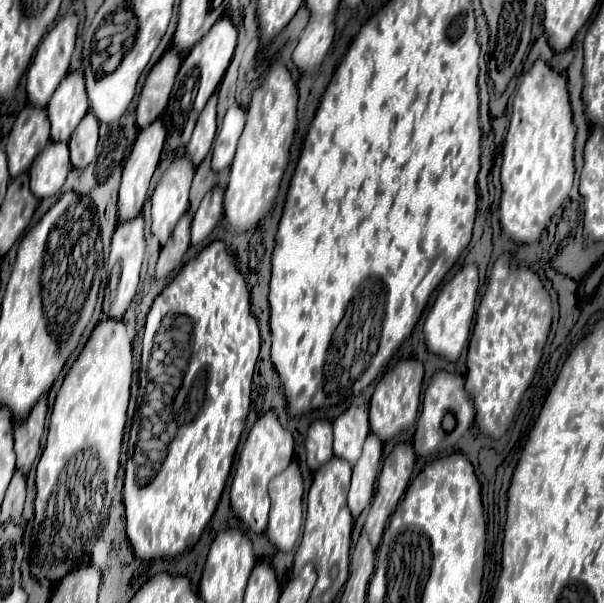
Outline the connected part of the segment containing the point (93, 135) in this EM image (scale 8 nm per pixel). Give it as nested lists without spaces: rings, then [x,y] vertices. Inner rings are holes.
[[[89,111],[83,121],[77,125],[75,133],[71,135],[69,141],[69,151],[71,151],[71,165],[75,169],[85,169],[89,163],[95,161],[95,151],[97,151],[97,141],[99,141],[99,121],[95,115]]]

